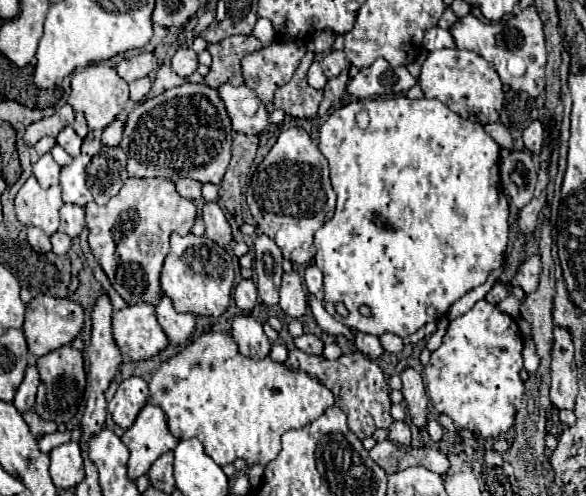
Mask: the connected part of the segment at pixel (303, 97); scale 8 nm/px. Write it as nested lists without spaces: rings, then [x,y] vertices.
[[[308,52],[302,58],[290,82],[275,92],[274,108],[280,108],[296,118],[316,116],[319,104],[322,102],[322,90],[316,90],[306,82],[306,72],[312,62],[314,62],[314,54]]]

